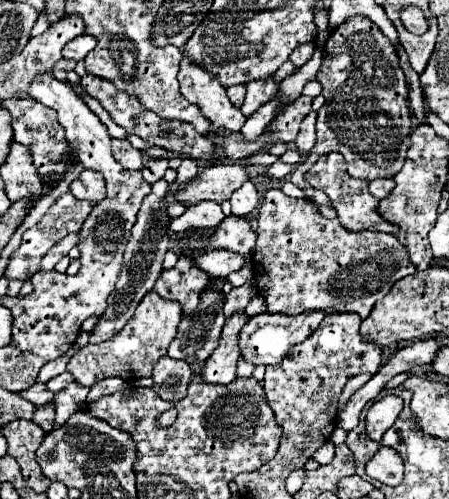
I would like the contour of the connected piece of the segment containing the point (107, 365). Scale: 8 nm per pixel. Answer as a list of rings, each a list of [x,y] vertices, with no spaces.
[[[154,290],[142,298],[138,304],[138,310],[126,322],[126,326],[108,342],[102,342],[98,346],[84,346],[80,348],[68,362],[66,370],[76,378],[78,384],[82,386],[94,386],[96,382],[108,378],[108,376],[118,376],[126,382],[134,382],[144,376],[152,376],[152,368],[158,362],[160,356],[166,356],[166,350],[170,342],[174,340],[174,334],[178,332],[178,322],[182,320],[182,308],[178,302],[170,302],[160,298]]]

